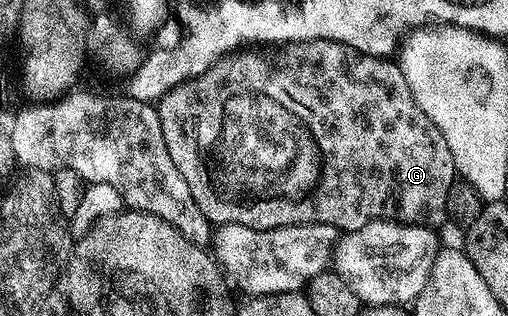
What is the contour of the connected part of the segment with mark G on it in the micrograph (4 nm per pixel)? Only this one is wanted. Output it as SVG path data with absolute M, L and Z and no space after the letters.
M301 40L299 42L285 42L279 46L269 47L267 50L235 50L215 60L206 71L195 76L193 80L187 80L170 89L167 94L160 97L158 111L162 124L162 138L166 142L166 150L170 150L170 158L174 162L174 166L178 166L178 174L182 174L182 182L186 182L186 186L190 188L190 194L194 198L198 210L202 210L202 214L213 225L237 224L238 226L250 226L258 230L270 230L271 228L281 228L282 226L294 226L295 224L329 224L341 233L345 233L358 230L372 220L395 220L398 224L419 224L422 228L436 230L439 229L438 226L443 220L447 221L449 219L448 191L450 186L457 183L458 180L456 167L454 166L454 154L450 154L450 146L446 146L446 138L442 138L442 130L438 130L438 126L434 126L434 122L430 122L430 118L426 118L422 106L418 106L418 102L402 74L399 63L393 62L391 59L379 56L363 56L358 50L333 40Z

